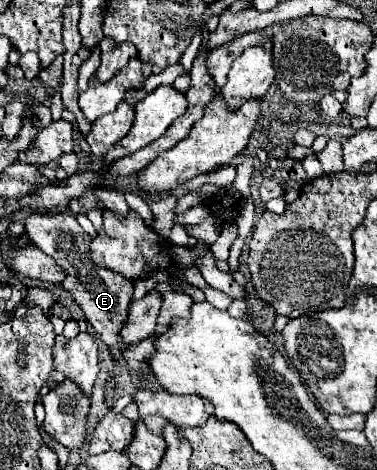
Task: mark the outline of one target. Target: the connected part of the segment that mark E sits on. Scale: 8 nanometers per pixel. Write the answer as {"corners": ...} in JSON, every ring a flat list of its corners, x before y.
{"corners":[[64,210,64,212,32,212,26,220,24,220,24,228,26,228,26,236,30,238,30,242,40,248,44,254,52,256,56,260,56,264,60,264,66,272,66,278,62,280,64,290,68,290,74,298,74,302,82,308,86,320,92,324,92,328,100,334,102,342,108,346,118,346,124,352,124,358,128,360,128,366,138,374,138,378,146,380,146,378,154,378,152,372,148,370,146,364,146,356,152,354,154,350,154,342,150,338,142,340,140,344,134,346,124,346,124,342,120,340,120,330,122,330,122,322,128,314,128,304,130,304,130,296,132,296,132,282,124,280,122,276,98,268,88,254,88,244,84,240,90,240,90,236,82,230,82,226,76,222,74,214]]}

